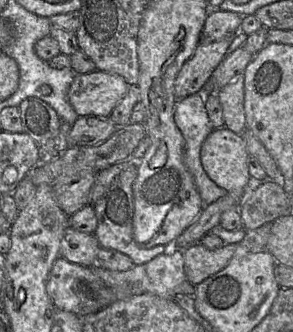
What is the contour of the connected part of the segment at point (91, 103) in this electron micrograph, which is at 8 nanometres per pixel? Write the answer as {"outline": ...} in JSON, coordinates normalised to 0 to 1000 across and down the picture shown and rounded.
{"outline":[[[328,208],[259,223],[232,301],[270,349],[372,352],[440,262],[416,229]]]}

